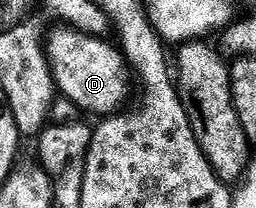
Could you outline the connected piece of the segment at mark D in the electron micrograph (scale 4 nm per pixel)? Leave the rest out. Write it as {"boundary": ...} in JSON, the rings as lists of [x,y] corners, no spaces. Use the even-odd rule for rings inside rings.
{"boundary":[[[68,27],[58,28],[58,33],[47,43],[56,88],[69,101],[74,101],[89,113],[113,115],[129,97],[131,70],[120,48],[112,49],[108,40],[98,39]]]}

